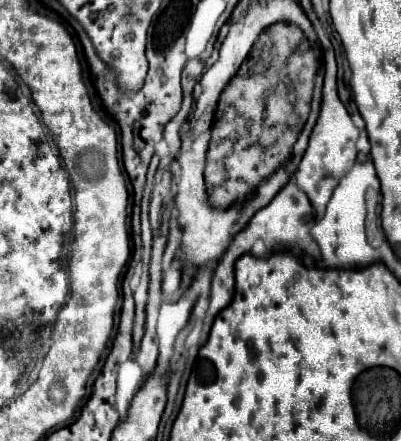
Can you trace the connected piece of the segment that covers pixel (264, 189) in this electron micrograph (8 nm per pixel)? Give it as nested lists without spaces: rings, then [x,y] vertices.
[[[316,89],[316,97],[312,101],[312,111],[310,111],[310,117],[292,149],[292,157],[288,161],[288,165],[280,167],[272,177],[268,177],[268,181],[264,181],[258,189],[256,189],[256,195],[254,197],[248,197],[244,201],[238,201],[234,205],[230,205],[228,209],[214,209],[210,203],[208,203],[208,197],[206,197],[206,183],[204,183],[204,165],[206,165],[206,151],[208,151],[208,143],[210,143],[210,133],[200,133],[198,137],[192,137],[192,139],[184,139],[184,145],[182,145],[182,155],[178,157],[180,165],[182,165],[182,175],[180,175],[180,181],[178,181],[178,193],[176,193],[176,205],[180,209],[180,215],[178,215],[178,223],[184,231],[182,235],[182,253],[184,253],[184,269],[188,265],[194,265],[194,267],[204,267],[208,261],[214,261],[214,259],[220,259],[222,253],[226,251],[226,247],[230,245],[230,241],[234,239],[234,235],[238,231],[242,231],[246,227],[246,223],[250,221],[250,217],[262,209],[278,191],[280,187],[284,187],[288,181],[290,181],[290,175],[294,171],[294,165],[300,163],[304,151],[306,151],[306,145],[308,145],[308,137],[310,137],[310,131],[316,123],[316,117],[318,117],[318,89]]]

